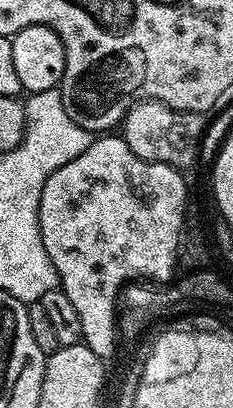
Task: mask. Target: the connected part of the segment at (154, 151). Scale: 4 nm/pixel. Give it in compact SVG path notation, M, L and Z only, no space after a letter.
M140 100L130 105L120 125L120 135L127 146L140 158L157 164L167 164L179 170L187 170L199 163L199 148L205 134L207 121L203 113L181 112L161 104L158 100Z

